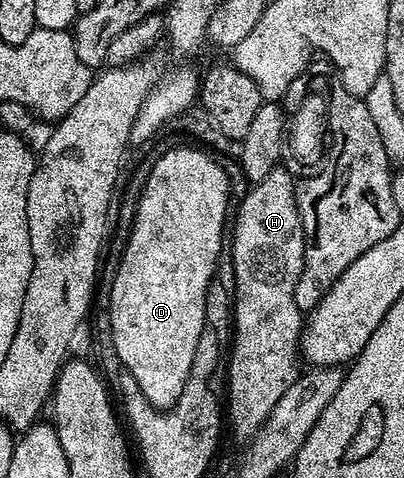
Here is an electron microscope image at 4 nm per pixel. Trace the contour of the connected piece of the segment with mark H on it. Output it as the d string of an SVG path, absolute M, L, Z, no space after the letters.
M279 165L263 181L248 188L245 200L237 211L237 224L231 227L231 247L236 283L236 300L231 323L231 354L227 359L227 415L233 418L233 431L242 441L248 441L264 427L277 402L299 374L299 352L303 330L303 309L295 301L295 289L305 264L307 236L297 208L295 179Z

